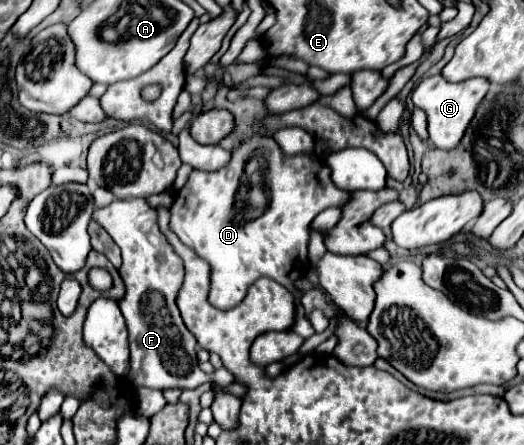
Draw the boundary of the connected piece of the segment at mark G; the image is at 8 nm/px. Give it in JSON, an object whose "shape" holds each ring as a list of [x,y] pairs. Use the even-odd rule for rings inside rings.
{"shape":[[[430,76],[420,80],[420,84],[414,88],[412,102],[414,106],[426,110],[428,114],[428,132],[430,140],[436,148],[452,150],[460,144],[466,128],[470,126],[470,120],[474,118],[474,112],[478,110],[478,104],[484,100],[488,92],[488,80],[486,78],[468,78],[464,82],[448,82],[442,76]]]}

